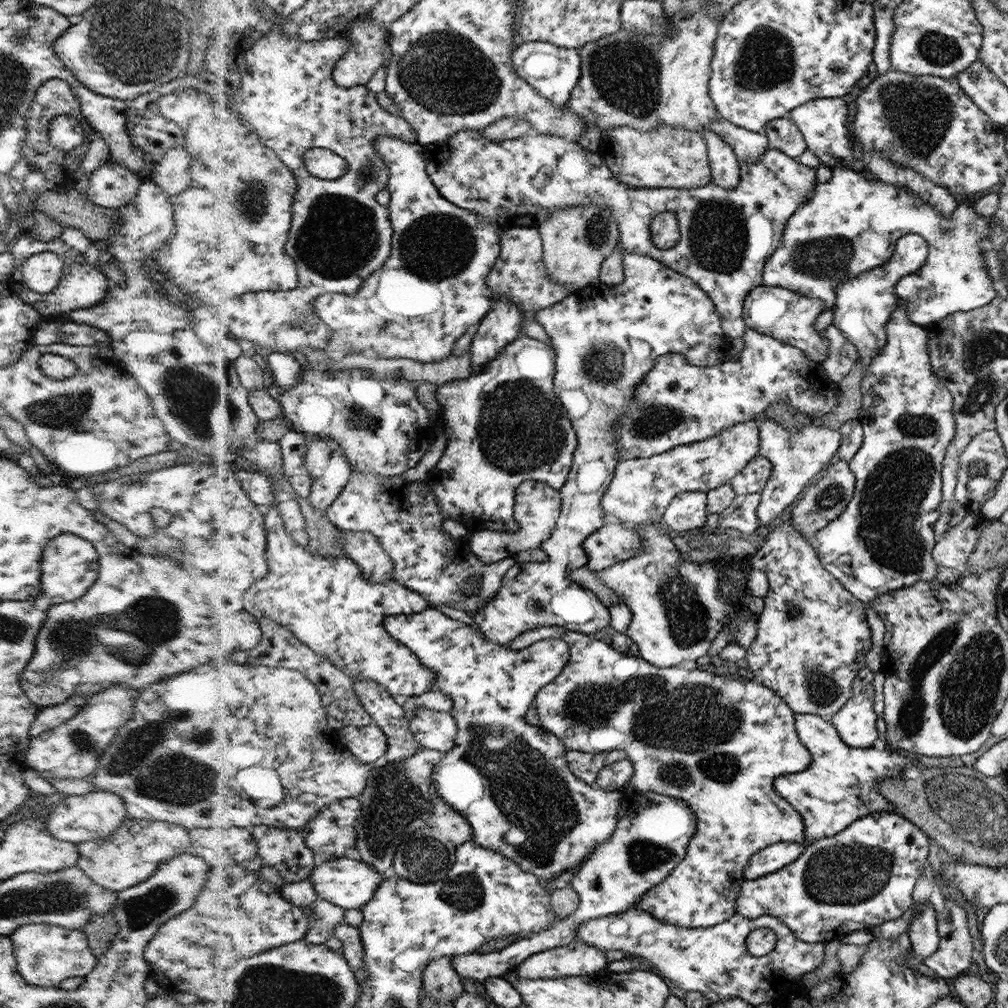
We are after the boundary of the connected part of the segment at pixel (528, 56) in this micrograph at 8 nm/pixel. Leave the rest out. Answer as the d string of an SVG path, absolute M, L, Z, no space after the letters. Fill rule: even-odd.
M522 42L514 52L515 70L548 101L559 109L567 109L571 94L582 78L582 61L578 50L561 47L551 42Z

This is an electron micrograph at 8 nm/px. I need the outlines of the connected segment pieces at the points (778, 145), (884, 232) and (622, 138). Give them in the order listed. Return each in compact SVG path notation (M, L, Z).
M788 116L770 121L765 132L769 138L770 148L784 151L784 154L791 156L793 159L798 158L808 149L799 127Z
M836 167L828 182L819 183L812 191L812 197L788 220L782 233L782 240L775 254L766 262L763 270L763 284L784 287L820 298L828 310L837 305L836 289L846 277L856 277L867 270L885 266L892 258L900 237L907 234L923 235L927 239L929 253L927 261L914 273L903 276L895 284L895 294L907 306L907 314L912 323L925 325L944 321L944 318L968 310L981 309L998 296L998 291L988 274L985 253L981 240L989 238L992 227L987 218L973 209L973 201L960 201L949 217L944 217L924 199L900 187L865 178L852 168Z
M626 125L612 127L603 134L596 152L606 160L607 167L619 182L626 183L632 188L695 189L712 182L710 159L707 157L707 141L698 131L666 125L650 132L639 131L635 127Z

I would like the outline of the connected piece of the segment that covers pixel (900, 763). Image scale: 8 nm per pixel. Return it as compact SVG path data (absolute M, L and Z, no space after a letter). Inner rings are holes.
M795 715L795 726L800 741L811 751L811 766L800 773L784 774L776 786L780 786L780 796L788 798L788 803L792 802L792 807L803 816L808 844L842 833L856 820L870 814L895 813L895 807L880 794L878 782L887 777L904 778L900 774L914 768L908 757L873 746L852 747L840 736L838 728L820 715Z

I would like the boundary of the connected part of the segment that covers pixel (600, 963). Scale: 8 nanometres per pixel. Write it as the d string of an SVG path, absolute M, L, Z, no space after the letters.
M576 939L566 946L528 957L515 971L527 979L557 979L597 974L608 963L605 950Z

